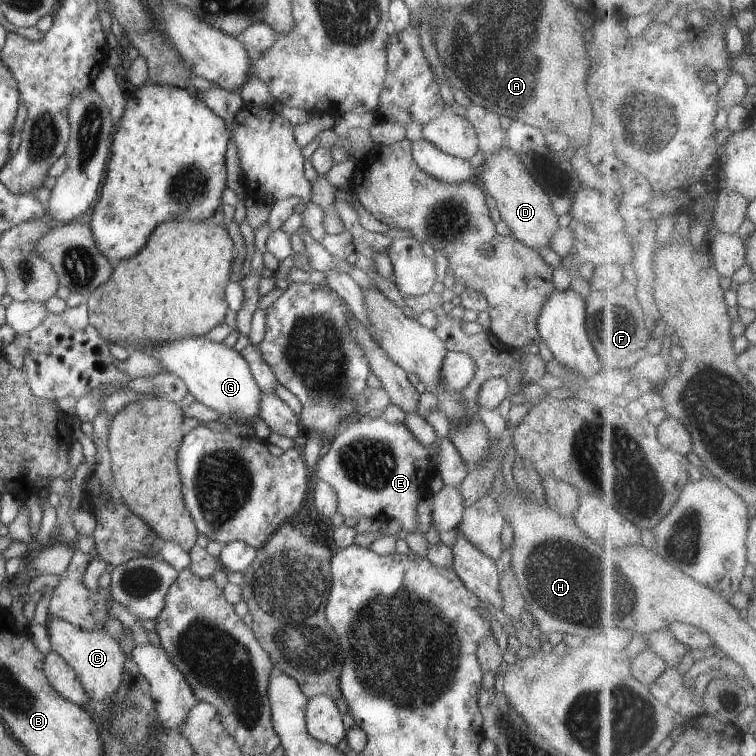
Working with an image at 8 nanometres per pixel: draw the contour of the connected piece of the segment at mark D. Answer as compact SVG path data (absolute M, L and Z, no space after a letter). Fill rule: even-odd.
M506 145L494 154L486 154L484 164L477 172L477 180L485 194L496 200L501 220L510 227L516 239L537 252L542 246L550 246L552 236L559 229L559 216L554 214L548 195L528 172L520 154L514 154Z

